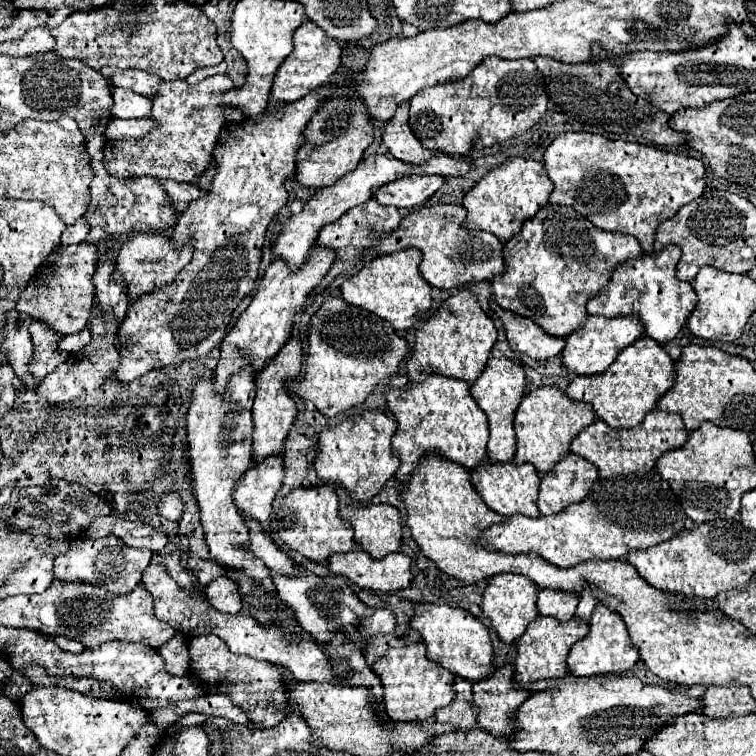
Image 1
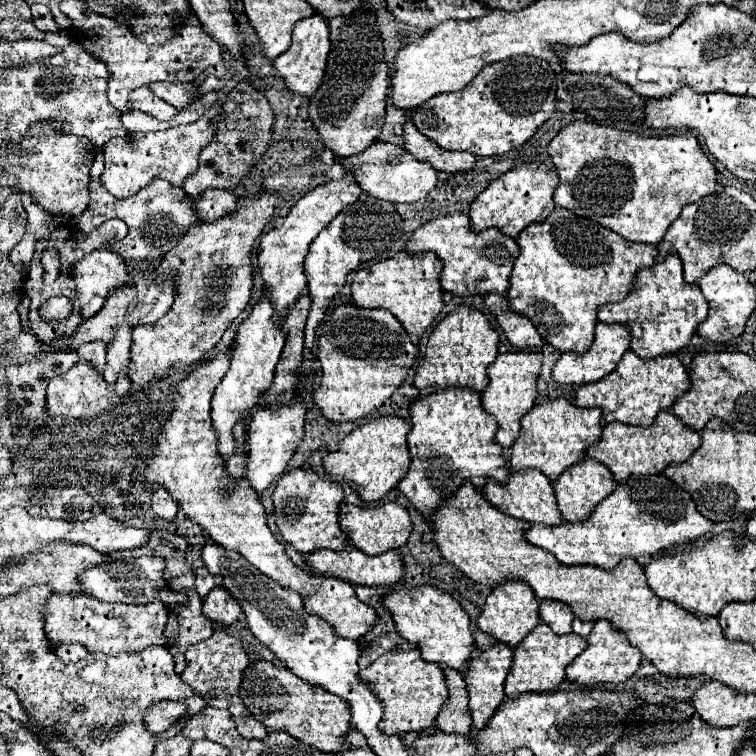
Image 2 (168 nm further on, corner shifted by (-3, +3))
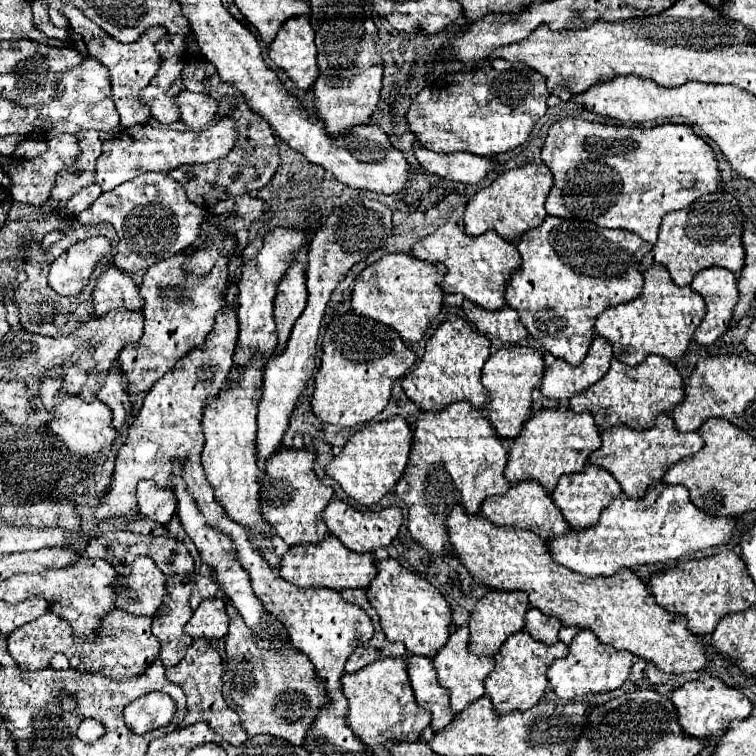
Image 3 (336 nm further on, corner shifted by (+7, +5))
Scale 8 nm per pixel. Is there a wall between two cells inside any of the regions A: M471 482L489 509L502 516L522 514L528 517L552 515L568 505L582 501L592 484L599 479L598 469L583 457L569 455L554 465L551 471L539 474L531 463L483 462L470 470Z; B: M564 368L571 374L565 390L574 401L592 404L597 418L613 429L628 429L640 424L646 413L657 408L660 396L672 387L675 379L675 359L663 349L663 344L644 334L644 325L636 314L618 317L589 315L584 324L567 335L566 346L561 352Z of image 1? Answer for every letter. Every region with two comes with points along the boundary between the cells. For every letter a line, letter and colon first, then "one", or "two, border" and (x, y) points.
A: two, border (541, 474), (535, 500), (538, 511), (541, 514)
B: two, border (644, 336), (642, 335), (631, 342), (603, 371), (593, 374), (576, 374), (571, 377)

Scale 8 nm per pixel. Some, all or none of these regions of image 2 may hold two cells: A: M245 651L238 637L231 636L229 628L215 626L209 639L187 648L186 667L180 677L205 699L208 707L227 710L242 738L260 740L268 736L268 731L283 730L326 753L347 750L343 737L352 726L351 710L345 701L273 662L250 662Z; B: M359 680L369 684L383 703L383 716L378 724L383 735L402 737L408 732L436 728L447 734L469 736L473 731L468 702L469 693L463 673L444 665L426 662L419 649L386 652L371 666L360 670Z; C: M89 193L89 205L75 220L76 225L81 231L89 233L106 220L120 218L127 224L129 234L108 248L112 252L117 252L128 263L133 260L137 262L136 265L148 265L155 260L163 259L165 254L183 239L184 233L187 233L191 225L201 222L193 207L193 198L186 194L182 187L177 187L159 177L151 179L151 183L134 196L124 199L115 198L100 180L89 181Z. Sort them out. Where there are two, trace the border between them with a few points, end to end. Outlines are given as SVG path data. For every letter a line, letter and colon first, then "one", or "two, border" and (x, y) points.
A: two, border (250, 662), (242, 671), (238, 695), (246, 709), (268, 730)
B: two, border (440, 665), (447, 697), (444, 706), (436, 716), (435, 727)
C: one

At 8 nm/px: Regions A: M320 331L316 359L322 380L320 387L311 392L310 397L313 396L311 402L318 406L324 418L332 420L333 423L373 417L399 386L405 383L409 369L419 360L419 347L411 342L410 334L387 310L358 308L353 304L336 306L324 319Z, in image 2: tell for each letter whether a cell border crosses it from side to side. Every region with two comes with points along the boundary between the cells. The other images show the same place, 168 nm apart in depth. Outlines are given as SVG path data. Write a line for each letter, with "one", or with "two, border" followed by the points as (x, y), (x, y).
A: one

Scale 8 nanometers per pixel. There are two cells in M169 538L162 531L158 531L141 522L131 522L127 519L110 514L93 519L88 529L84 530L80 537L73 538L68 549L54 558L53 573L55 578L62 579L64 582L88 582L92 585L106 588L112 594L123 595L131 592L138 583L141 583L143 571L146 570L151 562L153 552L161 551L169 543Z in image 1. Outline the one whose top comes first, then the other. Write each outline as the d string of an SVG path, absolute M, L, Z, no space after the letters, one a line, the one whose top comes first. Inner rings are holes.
M114 514L93 519L92 524L89 524L88 529L84 530L80 537L101 539L111 534L121 539L125 546L145 548L150 552L161 551L170 541L167 535L152 525L131 522Z
M111 534L101 539L73 538L68 549L54 558L53 573L55 578L64 582L88 582L106 588L112 594L123 595L131 592L141 583L143 571L151 562L153 552L125 546L121 539Z

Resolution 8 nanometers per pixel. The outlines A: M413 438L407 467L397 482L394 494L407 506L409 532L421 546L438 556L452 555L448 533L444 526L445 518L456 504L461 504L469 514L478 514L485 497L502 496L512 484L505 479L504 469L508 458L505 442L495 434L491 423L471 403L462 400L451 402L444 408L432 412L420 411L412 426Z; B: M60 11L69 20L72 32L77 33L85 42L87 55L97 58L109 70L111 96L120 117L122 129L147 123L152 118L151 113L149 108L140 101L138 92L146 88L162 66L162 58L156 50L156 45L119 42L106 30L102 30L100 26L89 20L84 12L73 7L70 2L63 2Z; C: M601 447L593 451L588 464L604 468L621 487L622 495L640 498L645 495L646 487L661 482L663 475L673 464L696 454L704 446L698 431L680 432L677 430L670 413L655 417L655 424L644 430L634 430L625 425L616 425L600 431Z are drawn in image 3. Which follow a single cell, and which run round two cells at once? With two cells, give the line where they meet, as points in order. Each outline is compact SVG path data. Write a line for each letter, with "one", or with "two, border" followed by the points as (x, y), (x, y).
A: one
B: one
C: one

